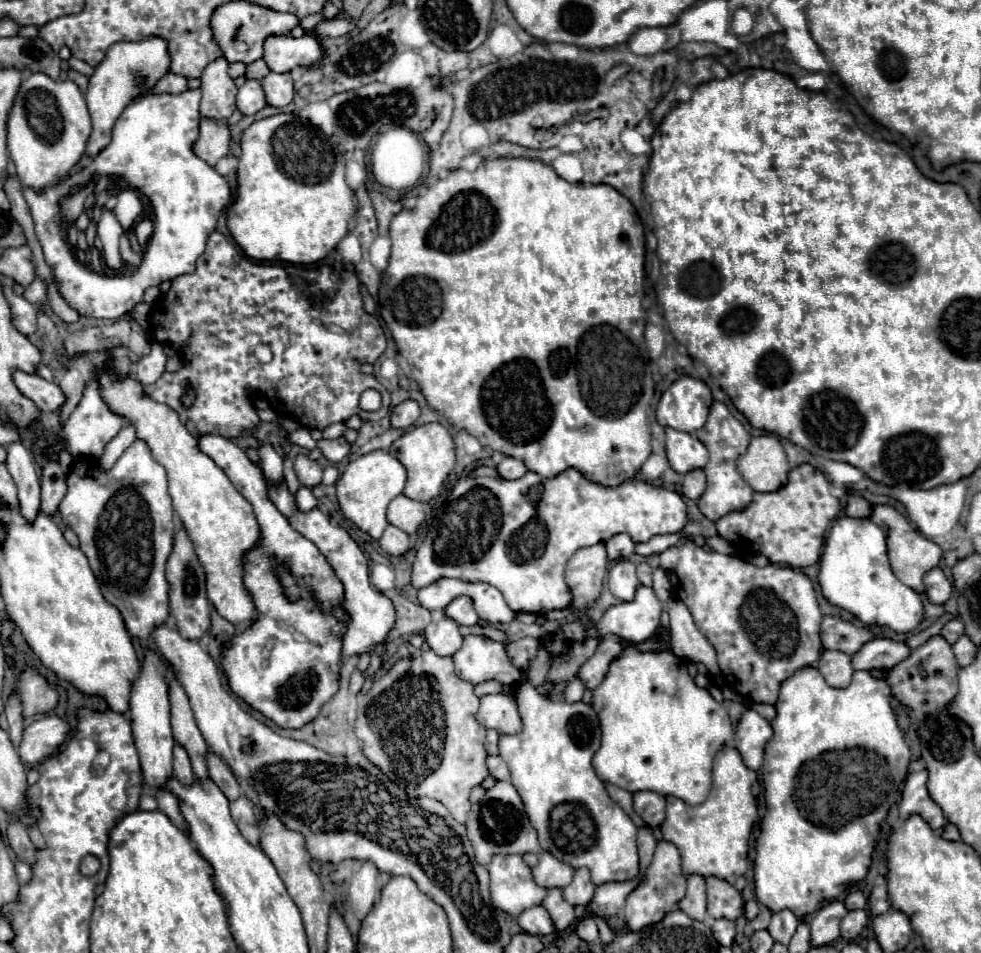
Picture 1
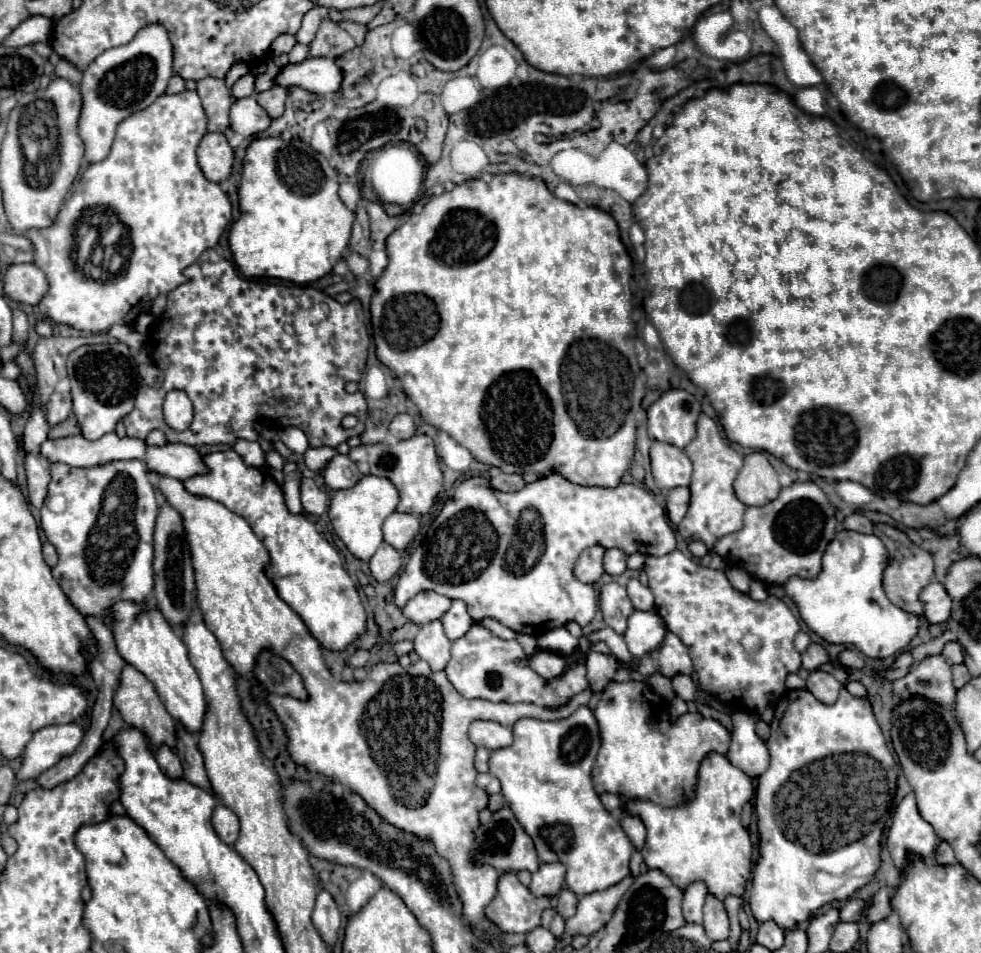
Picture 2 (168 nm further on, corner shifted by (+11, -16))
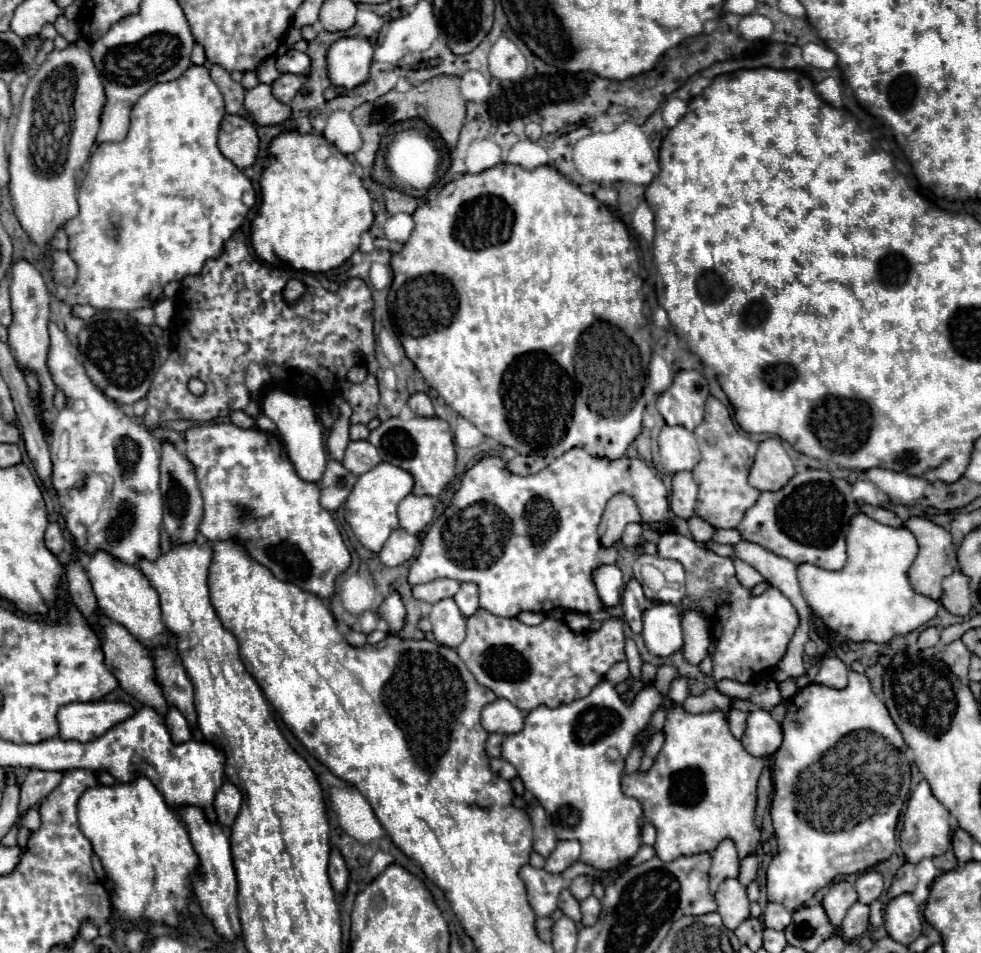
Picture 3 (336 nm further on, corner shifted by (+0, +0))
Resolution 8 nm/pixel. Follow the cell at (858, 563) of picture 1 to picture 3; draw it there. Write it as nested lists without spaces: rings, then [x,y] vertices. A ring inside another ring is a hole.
[[[855,514],[849,532],[847,532],[847,564],[839,572],[821,570],[813,564],[799,566],[799,584],[803,598],[813,608],[817,616],[823,618],[825,626],[839,634],[843,640],[849,642],[889,642],[895,634],[909,634],[911,630],[919,628],[921,624],[929,622],[935,614],[939,604],[927,596],[917,594],[909,584],[909,566],[913,564],[919,552],[919,544],[915,536],[907,528],[891,528],[885,524],[875,522],[865,514]]]

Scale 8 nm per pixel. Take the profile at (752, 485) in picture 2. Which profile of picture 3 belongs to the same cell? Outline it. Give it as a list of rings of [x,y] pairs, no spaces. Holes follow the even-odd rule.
[[[769,438],[759,444],[753,468],[749,472],[749,484],[759,492],[781,490],[795,474],[795,466],[785,452],[781,440]]]

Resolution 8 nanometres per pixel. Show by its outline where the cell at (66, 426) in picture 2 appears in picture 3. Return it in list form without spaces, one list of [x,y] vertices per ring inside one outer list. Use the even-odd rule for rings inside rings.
[[[53,320],[49,322],[49,334],[51,334],[51,344],[49,344],[47,368],[55,386],[67,398],[65,408],[55,418],[49,438],[49,450],[53,462],[53,486],[59,494],[61,514],[65,516],[67,528],[75,538],[75,546],[87,554],[93,554],[97,550],[107,550],[115,558],[133,566],[141,558],[155,560],[161,552],[159,526],[161,526],[161,512],[163,512],[163,500],[159,490],[159,440],[151,436],[143,420],[127,416],[117,402],[109,400],[87,378],[83,364],[73,354],[75,352],[73,344]]]

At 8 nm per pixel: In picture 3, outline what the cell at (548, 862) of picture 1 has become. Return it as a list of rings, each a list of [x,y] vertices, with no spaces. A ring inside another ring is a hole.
[[[559,840],[557,842],[557,848],[551,852],[551,856],[547,858],[547,864],[545,864],[545,870],[547,872],[563,872],[565,868],[569,868],[573,862],[579,860],[579,854],[581,854],[581,848],[577,844],[577,840]]]

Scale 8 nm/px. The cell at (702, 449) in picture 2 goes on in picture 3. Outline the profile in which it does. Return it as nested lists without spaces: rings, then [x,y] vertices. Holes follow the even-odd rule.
[[[709,396],[705,402],[705,420],[695,428],[695,436],[701,448],[701,462],[693,468],[693,480],[699,486],[695,514],[713,528],[737,528],[737,524],[743,520],[743,514],[759,498],[759,490],[747,484],[757,442],[745,438],[735,428],[729,408],[713,396]]]

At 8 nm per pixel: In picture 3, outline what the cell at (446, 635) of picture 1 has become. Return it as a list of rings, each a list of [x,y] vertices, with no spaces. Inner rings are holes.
[[[453,598],[439,600],[433,606],[429,620],[433,624],[433,634],[439,644],[457,648],[465,638],[465,618],[461,616]]]

